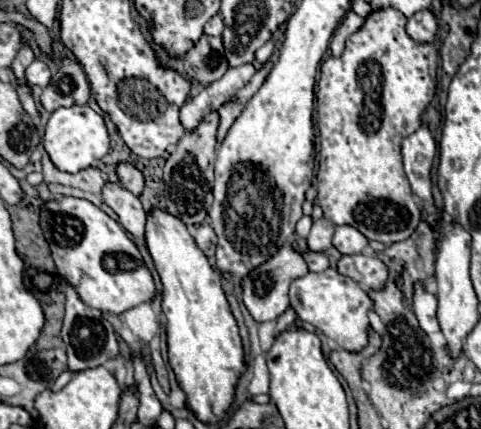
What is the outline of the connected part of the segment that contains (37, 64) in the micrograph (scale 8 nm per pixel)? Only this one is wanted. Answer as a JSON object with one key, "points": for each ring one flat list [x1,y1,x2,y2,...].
{"points":[[33,60,33,64,27,68,27,80,29,80,29,84,37,84,37,86,45,88,51,82,49,66,41,60]]}

